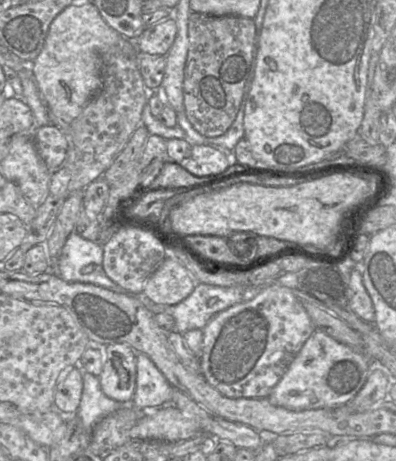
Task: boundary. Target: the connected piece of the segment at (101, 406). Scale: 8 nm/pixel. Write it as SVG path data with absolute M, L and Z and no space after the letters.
M83 372L83 391L81 396L81 401L79 405L79 409L76 412L77 416L79 417L81 424L84 428L86 433L86 445L87 440L94 429L94 427L105 417L108 415L116 412L117 410L121 409L124 405L118 401L115 401L109 397L107 397L100 385L100 380L98 376L95 376L91 373Z

